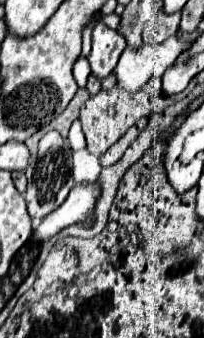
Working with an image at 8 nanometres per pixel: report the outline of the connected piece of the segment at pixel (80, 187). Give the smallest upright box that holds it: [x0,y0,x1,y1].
[33,182,101,240]

